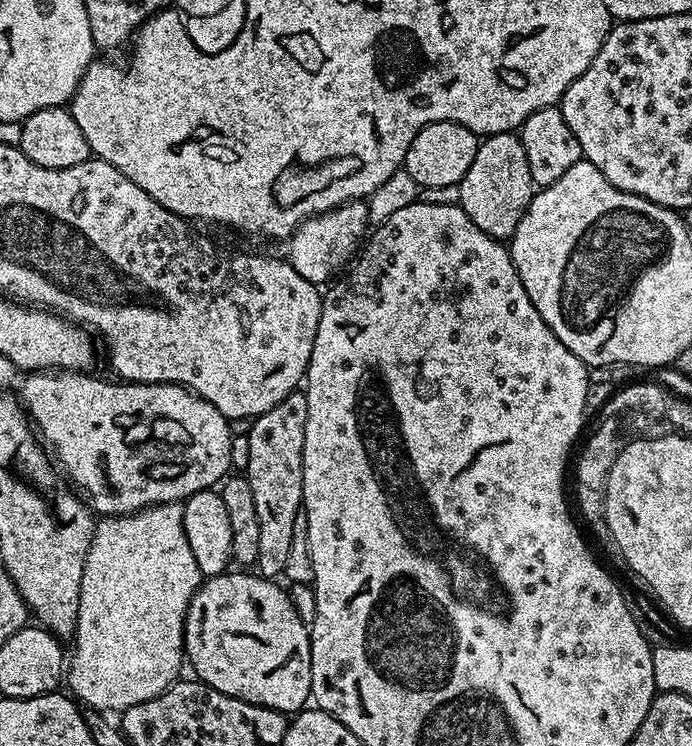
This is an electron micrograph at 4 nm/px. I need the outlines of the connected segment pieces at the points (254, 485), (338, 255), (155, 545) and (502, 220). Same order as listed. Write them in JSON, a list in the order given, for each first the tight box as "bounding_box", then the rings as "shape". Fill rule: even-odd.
[{"bounding_box":[246,390,308,578],"shape":[[[297,390],[278,402],[273,409],[266,410],[261,416],[251,421],[252,429],[246,432],[250,442],[250,462],[246,475],[250,482],[250,490],[254,493],[254,506],[258,510],[259,545],[258,558],[254,565],[255,571],[265,578],[284,576],[286,561],[290,555],[290,541],[294,538],[294,518],[302,511],[304,495],[302,494],[302,450],[306,438],[306,410],[308,398],[303,391]]]},{"bounding_box":[286,200,369,286],"shape":[[[364,200],[341,205],[340,208],[333,209],[330,213],[321,213],[300,225],[290,237],[292,245],[289,246],[288,253],[286,253],[287,259],[292,268],[298,270],[302,278],[306,278],[306,282],[317,286],[327,285],[337,275],[335,272],[344,263],[347,265],[357,255],[369,228],[368,206]],[[360,239],[362,239],[361,244]]]},{"bounding_box":[66,503,202,705],"shape":[[[179,503],[158,504],[150,508],[144,508],[141,512],[131,512],[128,516],[106,516],[96,520],[96,529],[92,535],[92,545],[86,554],[84,573],[80,583],[80,609],[76,619],[76,657],[71,657],[70,671],[66,676],[66,684],[72,687],[71,695],[81,705],[88,705],[88,650],[102,650],[100,660],[112,662],[106,666],[112,666],[112,682],[128,682],[128,698],[138,698],[138,702],[158,698],[166,689],[177,683],[181,675],[180,667],[185,667],[184,655],[184,619],[188,613],[188,607],[192,596],[199,590],[202,577],[198,570],[198,562],[194,562],[194,550],[190,550],[190,542],[186,538],[186,526],[184,525],[184,510]]]},{"bounding_box":[459,132,534,242],"shape":[[[503,132],[486,136],[480,140],[480,149],[474,156],[474,162],[470,170],[466,170],[464,179],[459,185],[460,198],[459,205],[463,208],[465,214],[488,236],[504,242],[516,233],[518,222],[524,216],[524,211],[528,208],[528,203],[532,201],[534,195],[534,185],[530,178],[530,162],[526,162],[526,150],[522,146],[519,135],[516,132]]]}]

